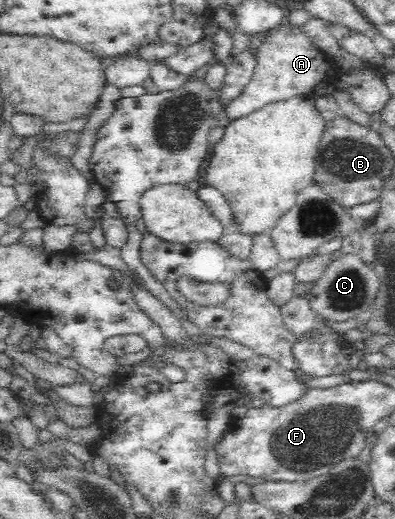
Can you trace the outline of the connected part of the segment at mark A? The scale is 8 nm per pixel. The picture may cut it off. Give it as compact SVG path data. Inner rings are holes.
M287 20L270 30L262 38L256 54L256 66L252 79L246 84L242 93L224 107L225 116L238 119L248 115L267 103L283 100L290 96L312 94L315 85L329 79L330 67L336 64L330 56L314 46L301 27L291 25Z

